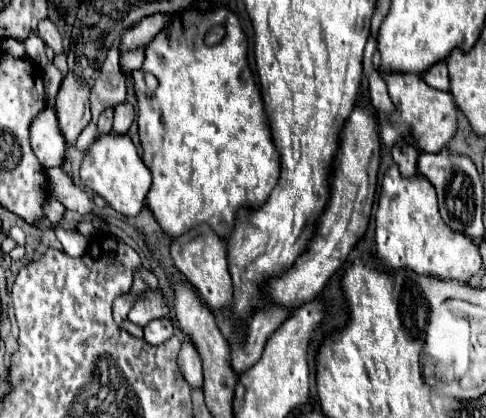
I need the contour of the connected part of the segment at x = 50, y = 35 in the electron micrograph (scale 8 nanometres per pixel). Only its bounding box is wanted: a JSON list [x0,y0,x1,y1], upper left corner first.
[38,19,64,55]

